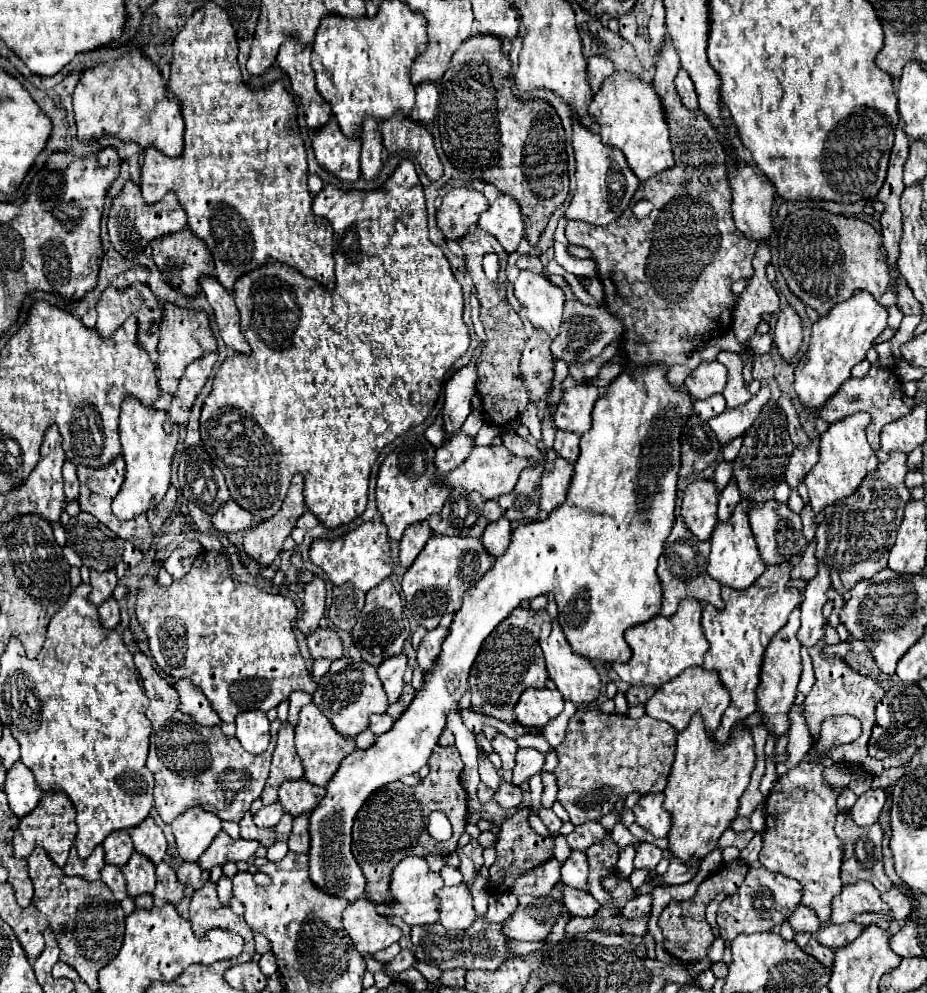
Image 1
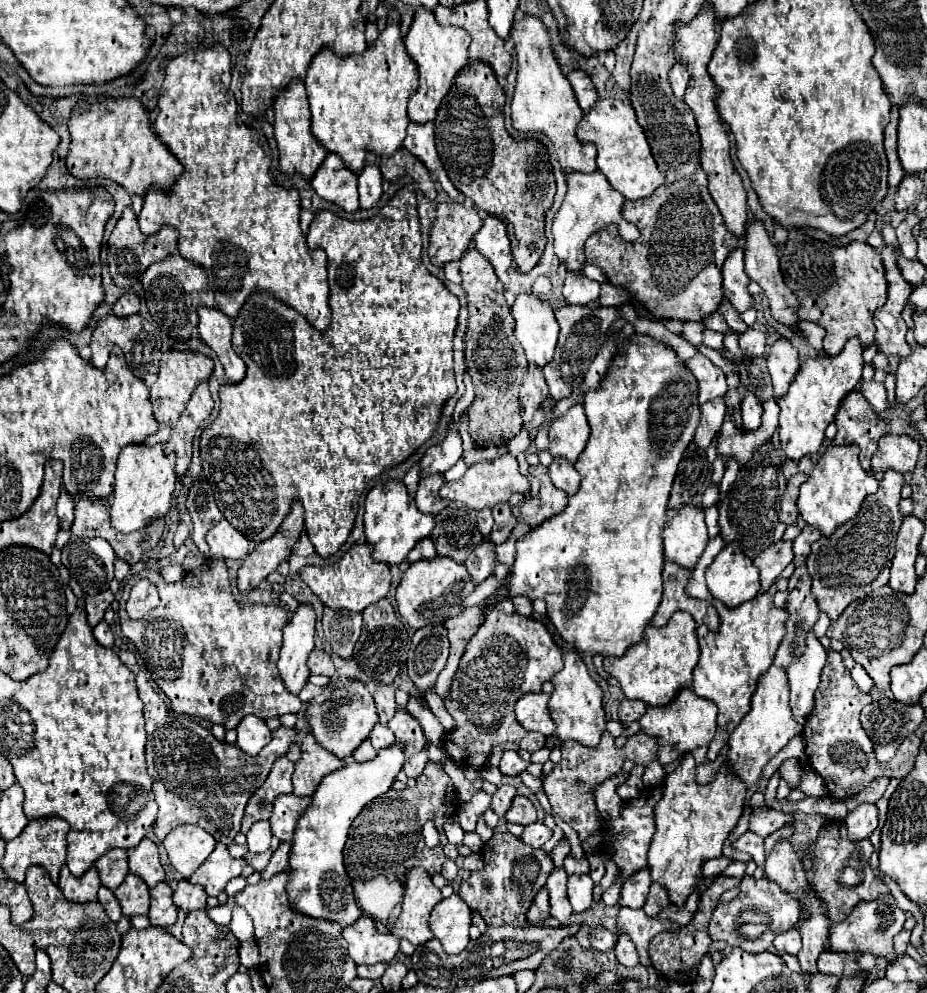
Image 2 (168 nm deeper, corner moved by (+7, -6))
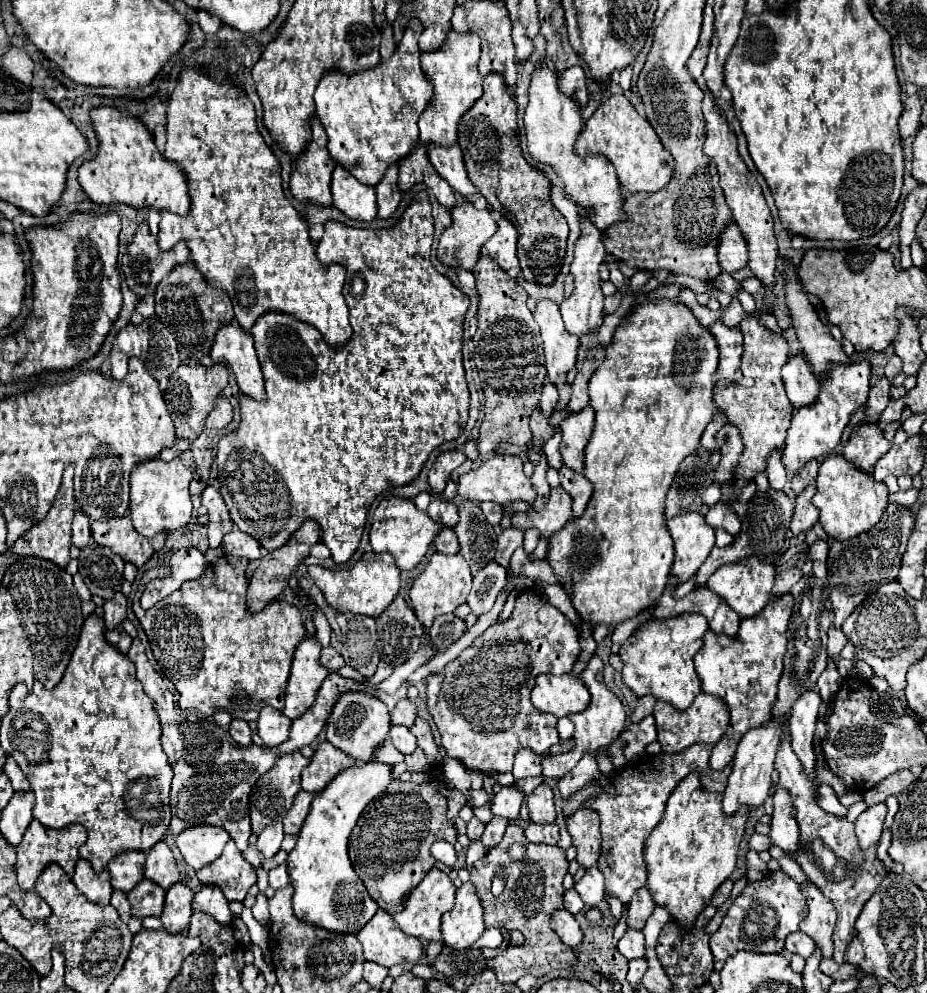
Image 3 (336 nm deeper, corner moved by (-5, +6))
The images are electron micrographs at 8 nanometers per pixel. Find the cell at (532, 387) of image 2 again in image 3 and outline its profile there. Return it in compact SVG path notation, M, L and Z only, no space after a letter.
M547 382L547 384L543 384L543 388L541 388L541 402L539 402L539 408L541 409L545 419L547 420L553 414L553 408L555 408L555 404L557 404L557 398L559 398L559 392L557 392L557 386L555 384L551 384L551 382Z

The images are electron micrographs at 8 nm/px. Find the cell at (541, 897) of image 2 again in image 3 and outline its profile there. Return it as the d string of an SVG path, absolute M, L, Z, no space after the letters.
M559 908L551 914L551 928L557 932L557 936L571 948L577 948L581 944L583 932L579 928L579 922L565 910Z

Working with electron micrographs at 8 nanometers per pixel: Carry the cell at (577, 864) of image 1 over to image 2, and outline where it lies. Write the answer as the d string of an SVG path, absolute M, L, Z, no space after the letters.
M587 874L581 876L569 876L567 882L567 894L569 894L569 902L573 906L573 912L585 912L591 908L593 904L593 880Z

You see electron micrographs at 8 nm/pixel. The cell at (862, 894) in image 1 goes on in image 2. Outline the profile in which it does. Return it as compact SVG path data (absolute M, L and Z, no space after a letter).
M891 894L879 896L879 900L861 902L851 911L845 922L831 928L831 950L833 952L867 952L873 954L887 964L893 964L899 954L893 950L893 938L903 930L905 912L897 908L897 902Z

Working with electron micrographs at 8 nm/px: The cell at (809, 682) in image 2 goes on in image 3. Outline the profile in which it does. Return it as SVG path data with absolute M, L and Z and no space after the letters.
M809 688L795 700L791 718L789 718L793 752L799 756L801 764L805 764L805 772L809 772L809 778L813 778L813 768L815 768L815 754L811 748L811 742L813 742L815 722L817 722L821 704L823 704L823 698L819 690Z

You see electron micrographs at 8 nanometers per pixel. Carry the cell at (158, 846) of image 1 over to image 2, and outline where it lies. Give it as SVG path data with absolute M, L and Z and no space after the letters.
M149 838L141 840L139 846L127 850L127 854L129 854L129 870L137 874L149 888L163 882L165 872L159 862L159 852Z

